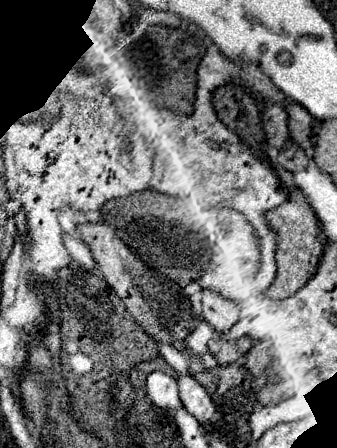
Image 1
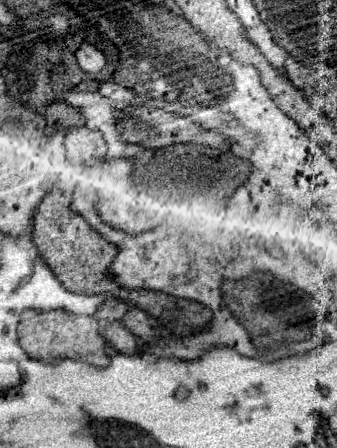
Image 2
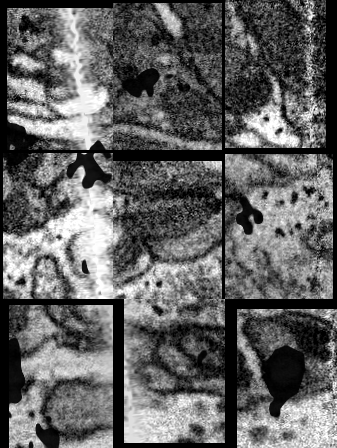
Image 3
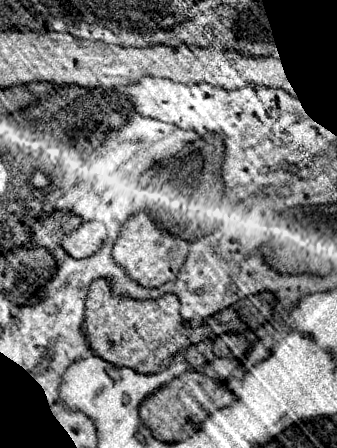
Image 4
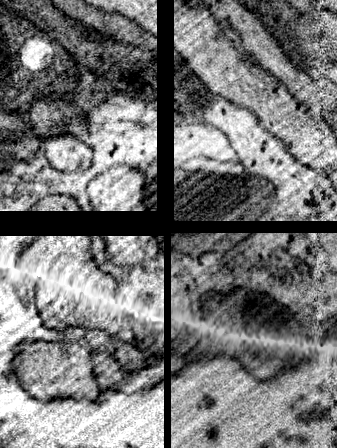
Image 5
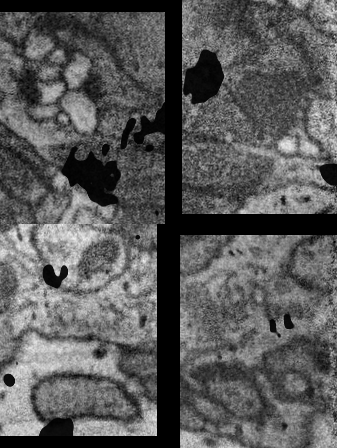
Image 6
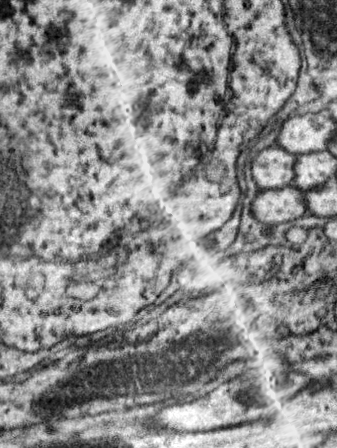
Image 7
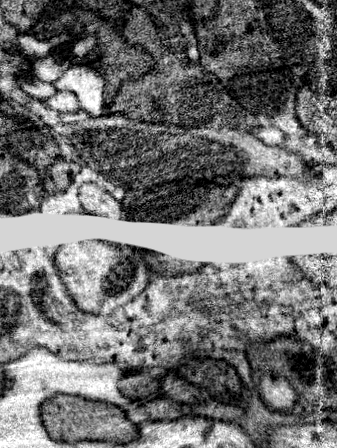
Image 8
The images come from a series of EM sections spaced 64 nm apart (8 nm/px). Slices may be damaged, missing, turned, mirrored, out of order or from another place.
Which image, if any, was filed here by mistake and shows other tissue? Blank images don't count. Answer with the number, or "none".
7

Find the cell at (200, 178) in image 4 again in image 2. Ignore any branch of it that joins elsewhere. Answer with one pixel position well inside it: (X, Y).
(182, 183)

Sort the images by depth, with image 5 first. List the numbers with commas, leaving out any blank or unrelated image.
5, 4, 2, 1, 3, 8, 6

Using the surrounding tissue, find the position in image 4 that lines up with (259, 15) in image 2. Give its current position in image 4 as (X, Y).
(114, 27)

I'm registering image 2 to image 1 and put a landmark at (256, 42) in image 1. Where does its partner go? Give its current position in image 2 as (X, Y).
(215, 390)

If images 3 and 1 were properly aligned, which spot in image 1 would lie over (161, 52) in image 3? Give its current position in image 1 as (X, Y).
(78, 371)

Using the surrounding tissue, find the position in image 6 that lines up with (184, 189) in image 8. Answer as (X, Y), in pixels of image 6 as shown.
(196, 194)

